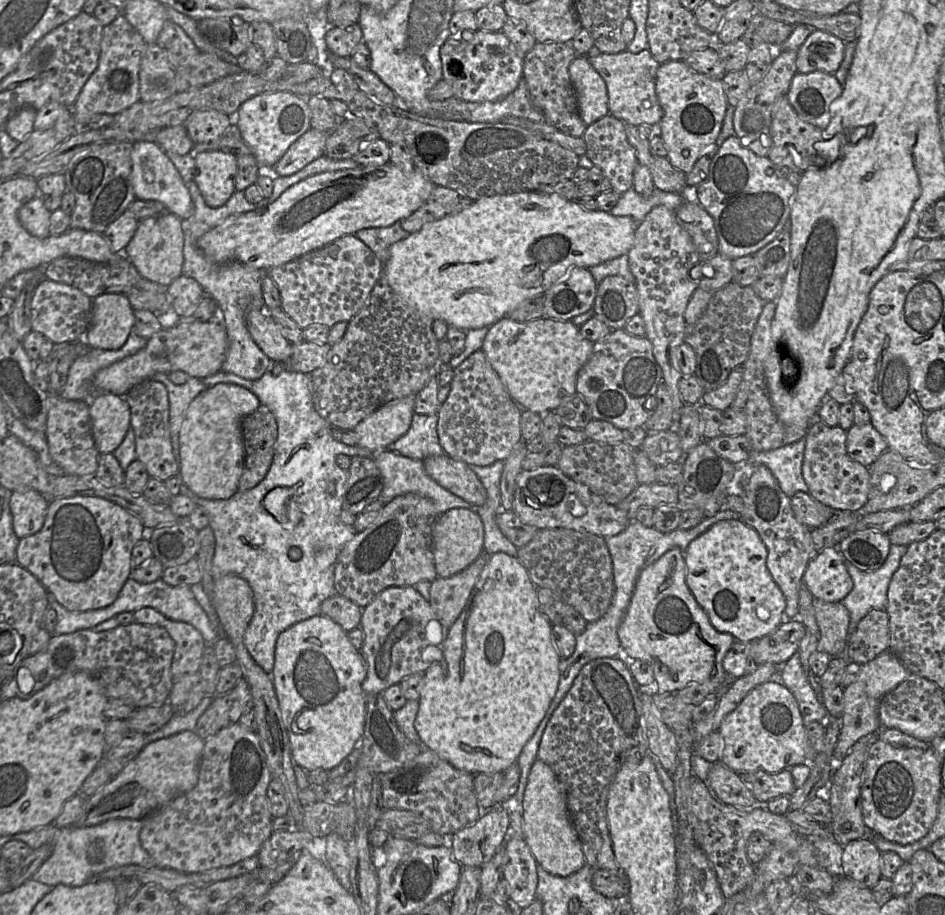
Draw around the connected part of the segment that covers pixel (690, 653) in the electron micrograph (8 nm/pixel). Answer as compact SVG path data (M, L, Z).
M678 547L668 550L641 571L629 607L618 628L618 637L628 656L644 660L652 666L660 694L677 693L690 683L726 684L729 679L723 668L723 659L736 639L730 633L715 629L688 588L684 552Z

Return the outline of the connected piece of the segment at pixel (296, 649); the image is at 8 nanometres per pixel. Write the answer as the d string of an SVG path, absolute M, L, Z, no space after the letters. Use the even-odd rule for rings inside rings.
M322 614L300 621L277 638L271 674L283 721L287 728L293 760L303 769L329 771L338 766L358 746L364 733L366 696L362 684L367 664L338 623Z

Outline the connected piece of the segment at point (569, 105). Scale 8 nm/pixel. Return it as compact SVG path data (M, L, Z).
M536 42L524 56L523 77L531 102L545 117L546 123L574 137L582 137L586 125L578 114L576 94L571 83L569 65L577 57L571 43Z

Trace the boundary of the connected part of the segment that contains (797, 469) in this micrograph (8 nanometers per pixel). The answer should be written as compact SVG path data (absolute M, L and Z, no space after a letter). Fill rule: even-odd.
M805 438L770 451L752 450L752 462L768 467L783 492L789 497L796 492L808 492L803 478L802 464L804 459Z

